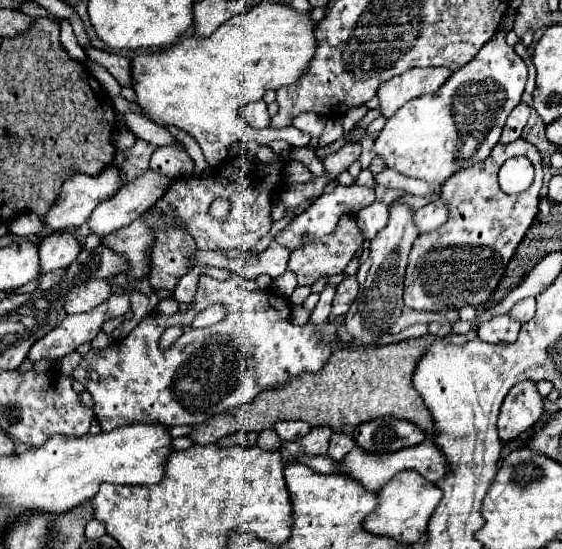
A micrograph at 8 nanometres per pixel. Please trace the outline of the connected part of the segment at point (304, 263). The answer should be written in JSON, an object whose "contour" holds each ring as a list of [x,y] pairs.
{"contour":[[[346,215],[338,221],[334,235],[330,235],[326,241],[312,241],[310,245],[304,245],[302,249],[290,253],[290,261],[288,261],[288,269],[296,275],[298,285],[312,285],[314,281],[322,279],[322,277],[332,277],[338,275],[346,269],[346,265],[350,263],[350,259],[362,249],[364,237],[358,231],[356,219],[352,215]]]}

